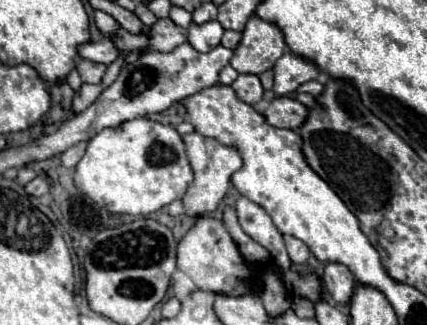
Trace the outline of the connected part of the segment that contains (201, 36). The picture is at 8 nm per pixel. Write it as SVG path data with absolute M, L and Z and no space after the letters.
M217 20L189 26L189 42L197 52L213 50L215 46L219 46L221 36L223 36L223 26Z

